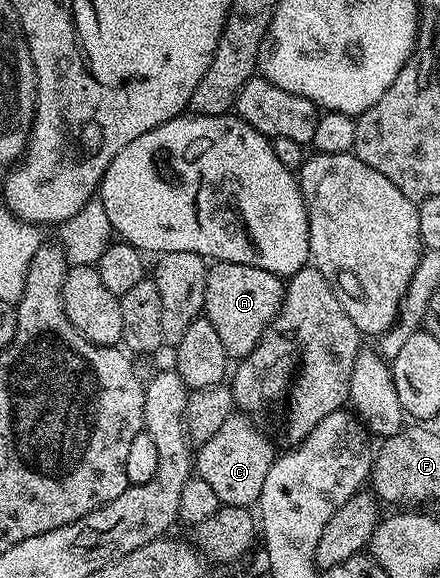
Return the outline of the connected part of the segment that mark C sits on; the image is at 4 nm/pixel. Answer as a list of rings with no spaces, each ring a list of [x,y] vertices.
[[[238,411],[232,412],[231,417],[221,423],[217,435],[198,446],[194,454],[194,472],[205,479],[209,487],[213,487],[213,492],[223,505],[251,507],[258,502],[265,475],[269,475],[269,467],[277,456],[276,450],[271,450],[272,438],[258,428],[262,429],[252,418]]]

